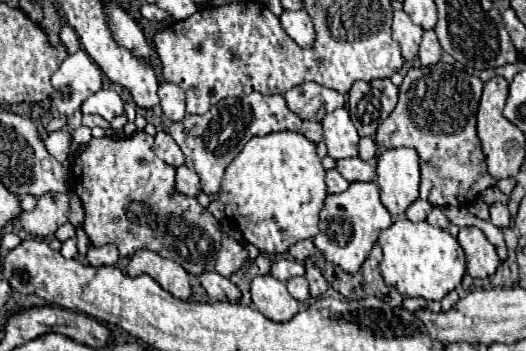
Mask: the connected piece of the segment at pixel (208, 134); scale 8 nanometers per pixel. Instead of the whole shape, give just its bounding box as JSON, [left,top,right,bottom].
[169,92,301,194]

